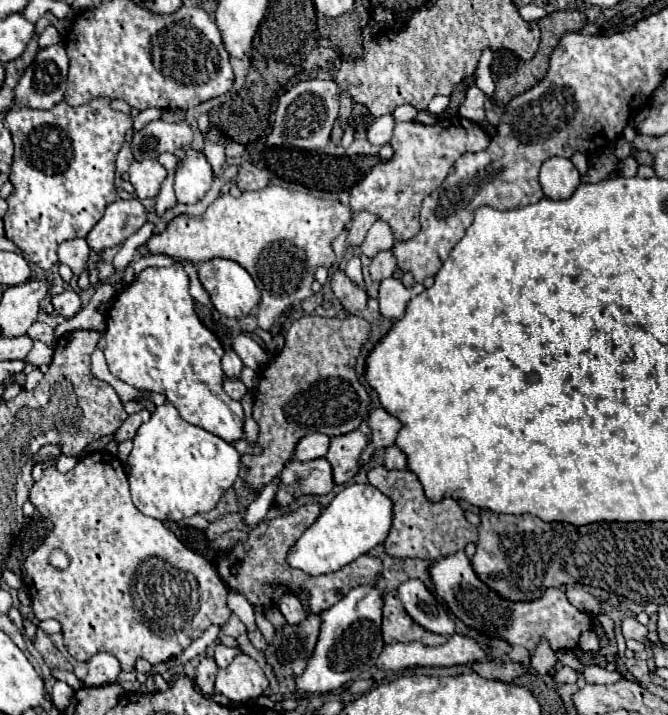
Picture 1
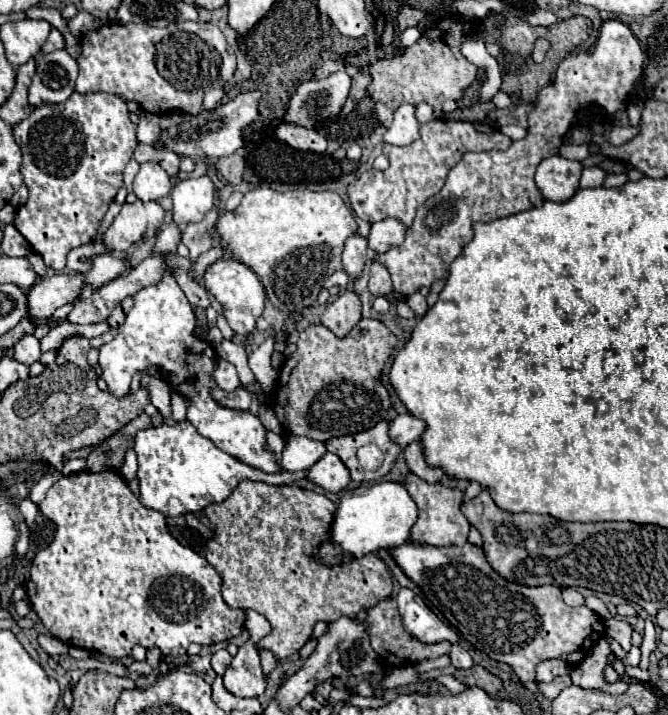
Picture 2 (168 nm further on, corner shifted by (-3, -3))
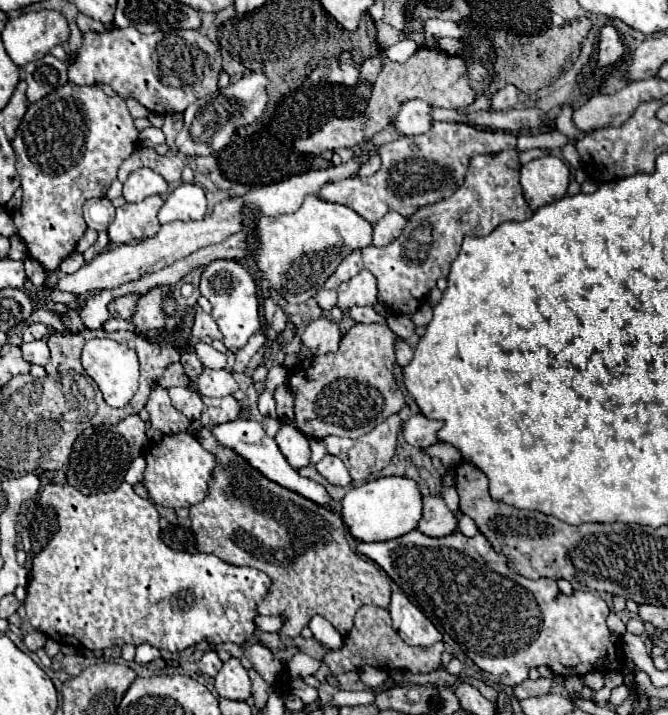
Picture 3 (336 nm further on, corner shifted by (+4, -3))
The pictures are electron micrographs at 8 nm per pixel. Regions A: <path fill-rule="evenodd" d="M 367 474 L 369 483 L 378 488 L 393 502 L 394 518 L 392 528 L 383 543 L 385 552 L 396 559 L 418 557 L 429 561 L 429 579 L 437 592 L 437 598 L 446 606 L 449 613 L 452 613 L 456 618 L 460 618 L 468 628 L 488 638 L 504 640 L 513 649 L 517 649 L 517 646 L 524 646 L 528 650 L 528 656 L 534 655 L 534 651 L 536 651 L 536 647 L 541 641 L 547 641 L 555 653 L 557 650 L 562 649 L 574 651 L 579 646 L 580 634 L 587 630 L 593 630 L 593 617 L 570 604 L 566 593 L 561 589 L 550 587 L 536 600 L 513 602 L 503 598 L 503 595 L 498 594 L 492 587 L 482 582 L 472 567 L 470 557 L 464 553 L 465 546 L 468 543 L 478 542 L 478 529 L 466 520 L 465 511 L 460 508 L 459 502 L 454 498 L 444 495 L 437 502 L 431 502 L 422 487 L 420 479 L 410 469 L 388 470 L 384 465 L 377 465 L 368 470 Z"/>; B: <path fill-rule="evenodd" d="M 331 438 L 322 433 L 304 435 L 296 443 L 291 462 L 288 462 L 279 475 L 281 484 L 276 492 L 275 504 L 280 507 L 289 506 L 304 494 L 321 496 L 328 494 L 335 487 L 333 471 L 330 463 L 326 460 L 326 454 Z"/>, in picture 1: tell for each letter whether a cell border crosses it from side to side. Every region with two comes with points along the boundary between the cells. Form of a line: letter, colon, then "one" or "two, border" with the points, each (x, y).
A: two, border (463, 550), (459, 549), (440, 556), (430, 564)
B: two, border (324, 457), (316, 457), (306, 461), (291, 461)

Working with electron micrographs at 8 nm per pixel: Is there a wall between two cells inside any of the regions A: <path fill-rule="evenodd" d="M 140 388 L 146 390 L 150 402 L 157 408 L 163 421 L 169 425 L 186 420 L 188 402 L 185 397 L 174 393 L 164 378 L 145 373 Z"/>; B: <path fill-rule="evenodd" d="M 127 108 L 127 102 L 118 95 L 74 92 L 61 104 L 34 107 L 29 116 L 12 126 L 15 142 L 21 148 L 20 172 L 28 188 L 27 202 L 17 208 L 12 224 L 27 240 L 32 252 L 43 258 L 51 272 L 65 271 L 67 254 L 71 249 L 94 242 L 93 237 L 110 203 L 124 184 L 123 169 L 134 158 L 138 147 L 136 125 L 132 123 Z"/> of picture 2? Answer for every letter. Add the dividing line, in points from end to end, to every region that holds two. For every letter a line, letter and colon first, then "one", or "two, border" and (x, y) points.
A: two, border (174, 393), (170, 397), (169, 408), (171, 416), (176, 421)
B: one

